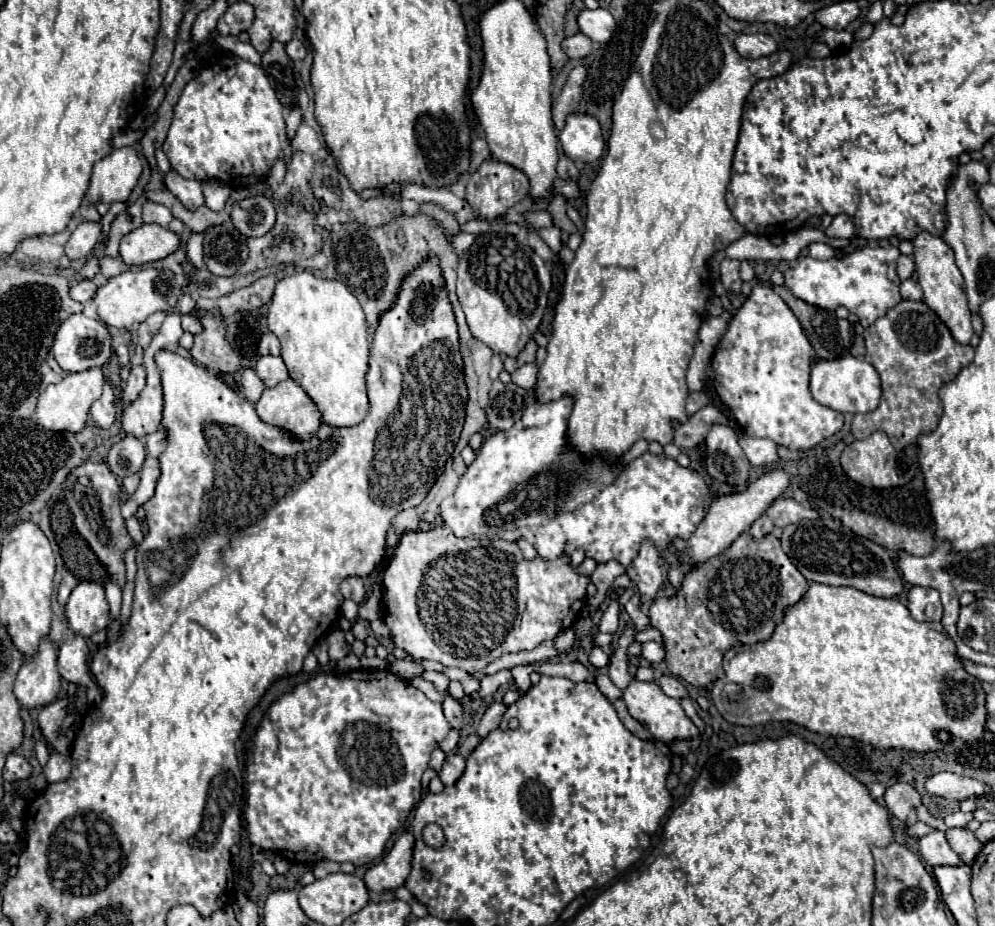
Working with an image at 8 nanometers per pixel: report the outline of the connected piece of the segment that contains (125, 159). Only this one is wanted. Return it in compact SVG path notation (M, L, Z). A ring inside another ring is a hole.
M131 146L113 150L93 166L87 196L95 202L125 202L143 170L139 152Z

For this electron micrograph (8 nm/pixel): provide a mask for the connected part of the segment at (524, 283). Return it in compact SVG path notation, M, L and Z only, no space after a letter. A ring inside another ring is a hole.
M505 230L481 234L459 258L457 296L475 338L495 352L517 356L541 324L551 274L545 262L527 244L519 244Z

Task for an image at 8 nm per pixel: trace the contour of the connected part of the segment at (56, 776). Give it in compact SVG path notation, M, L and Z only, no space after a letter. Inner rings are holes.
M51 752L47 766L43 768L43 774L47 776L47 782L63 782L71 774L71 760L69 756Z

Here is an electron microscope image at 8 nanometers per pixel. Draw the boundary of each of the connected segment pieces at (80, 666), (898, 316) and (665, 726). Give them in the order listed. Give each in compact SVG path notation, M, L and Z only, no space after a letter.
M75 636L73 640L65 640L61 644L57 654L57 666L61 678L87 688L89 704L101 702L101 694L89 672L89 648L83 636Z
M901 300L895 308L891 308L883 318L879 318L875 324L871 324L865 330L865 344L867 344L867 362L871 362L883 384L883 396L877 410L871 414L855 414L851 432L857 440L867 438L873 432L885 432L891 440L891 444L897 450L903 450L907 446L915 446L917 438L921 434L929 434L939 424L939 418L943 414L943 404L937 396L939 388L953 380L961 368L973 362L973 348L961 346L951 338L949 328L939 320L939 316L925 304L925 302L913 302L913 300Z
M635 678L627 686L627 690L623 690L623 700L625 700L627 708L629 708L629 714L635 720L639 720L641 724L645 724L651 730L655 740L661 740L661 742L669 744L675 738L695 738L695 736L699 736L697 726L685 716L679 700L667 696L655 682L641 682L641 680Z

